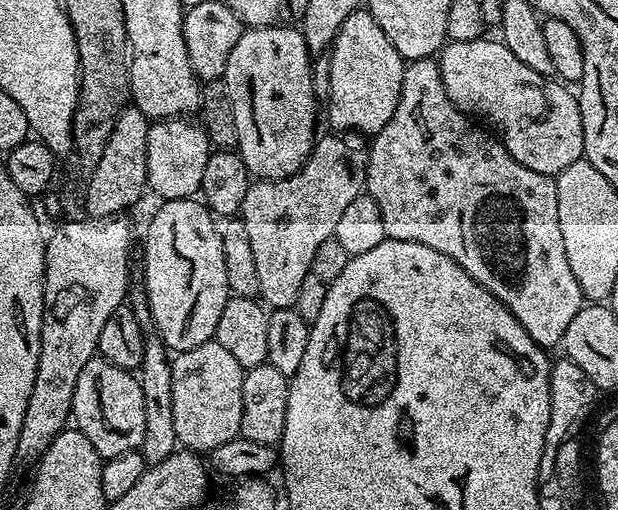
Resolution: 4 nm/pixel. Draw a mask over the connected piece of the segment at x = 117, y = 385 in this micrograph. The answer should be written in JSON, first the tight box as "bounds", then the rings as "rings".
{"bounds":[72,358,144,458],"rings":[[[95,358],[80,370],[72,398],[73,427],[92,442],[99,456],[109,458],[141,449],[144,442],[144,390],[131,369],[121,368],[103,358]]]}

